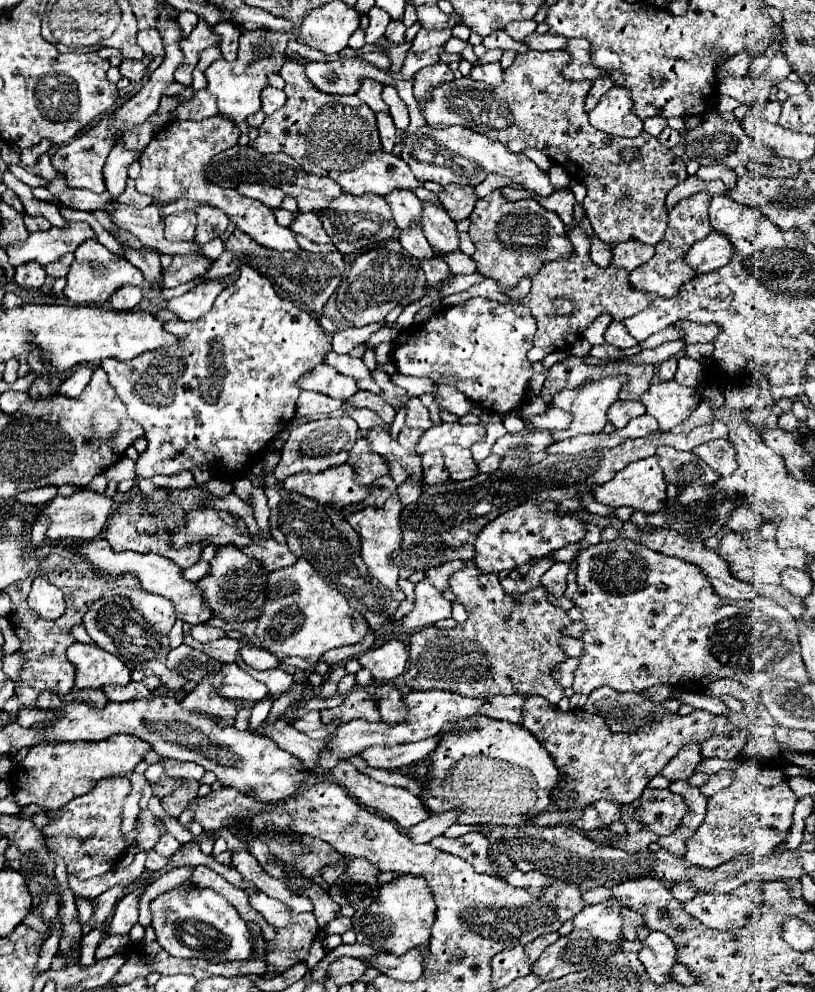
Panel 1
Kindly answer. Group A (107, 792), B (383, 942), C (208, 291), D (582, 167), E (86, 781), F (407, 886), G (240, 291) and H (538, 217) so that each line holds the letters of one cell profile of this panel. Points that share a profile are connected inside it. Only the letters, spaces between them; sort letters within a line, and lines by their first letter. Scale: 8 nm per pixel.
A
B F
C
D
E
G
H

